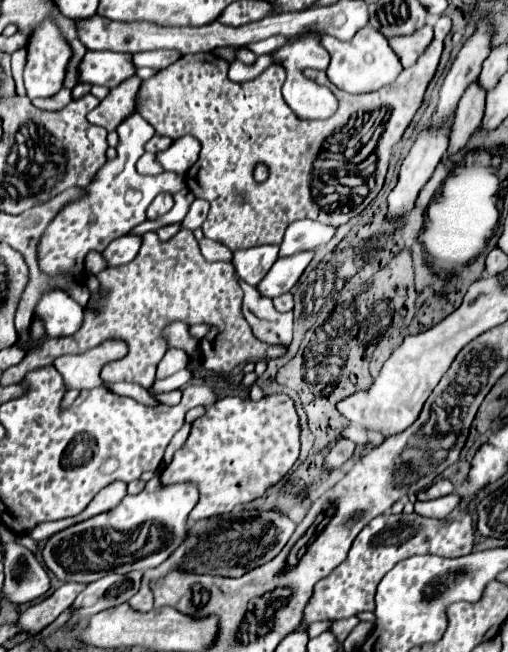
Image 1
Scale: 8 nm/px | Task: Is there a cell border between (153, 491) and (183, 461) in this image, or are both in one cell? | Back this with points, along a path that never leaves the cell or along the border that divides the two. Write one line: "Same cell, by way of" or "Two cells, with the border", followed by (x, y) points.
Two cells, with the border (164, 468), (160, 476), (162, 484), (191, 482), (196, 483), (198, 485), (199, 502), (195, 505), (195, 508), (189, 515), (190, 524)

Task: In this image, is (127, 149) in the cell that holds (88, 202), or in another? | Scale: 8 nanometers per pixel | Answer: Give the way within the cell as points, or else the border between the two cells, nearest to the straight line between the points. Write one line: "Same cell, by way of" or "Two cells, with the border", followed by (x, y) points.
Same cell, by way of (117, 165), (123, 152)

